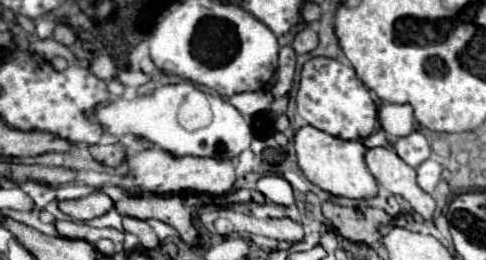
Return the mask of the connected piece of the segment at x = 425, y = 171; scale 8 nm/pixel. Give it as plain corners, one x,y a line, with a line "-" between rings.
434,158
424,160
424,164
420,164
420,166
416,168
418,186
420,186
424,192
432,194
434,188
436,188
436,184
440,182
440,174
442,174
442,164
440,164
438,160
434,160

